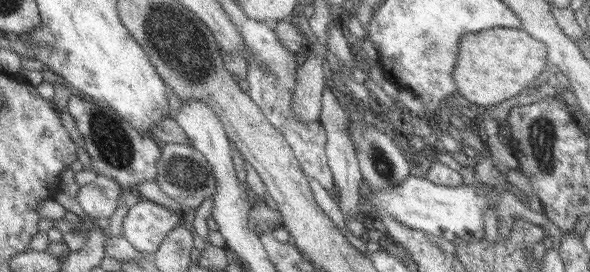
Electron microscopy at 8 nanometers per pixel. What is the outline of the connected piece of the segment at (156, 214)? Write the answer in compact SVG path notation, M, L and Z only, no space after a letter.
M141 197L141 201L127 209L121 225L121 236L129 245L144 254L153 254L158 245L163 241L165 234L171 229L183 225L183 217L174 214L167 208Z

